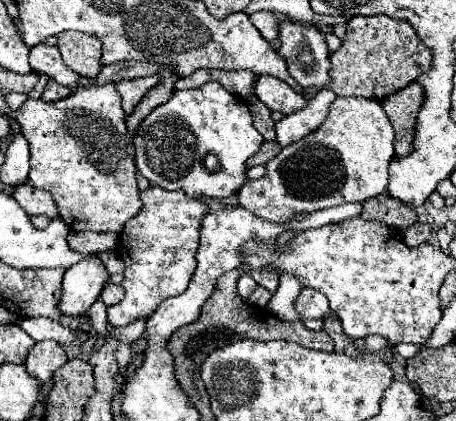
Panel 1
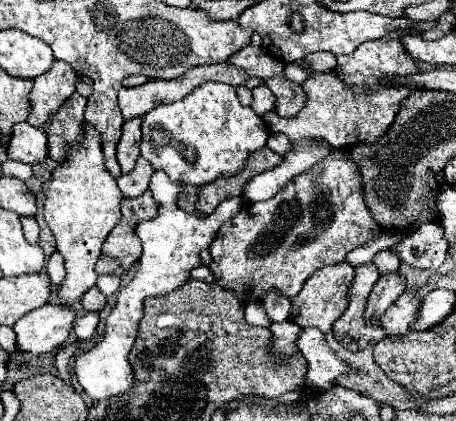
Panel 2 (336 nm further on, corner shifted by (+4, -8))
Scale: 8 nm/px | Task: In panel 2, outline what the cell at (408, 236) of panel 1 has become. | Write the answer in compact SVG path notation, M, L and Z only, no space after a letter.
M399 274L381 276L369 294L367 308L363 314L365 324L375 326L379 318L385 314L385 310L401 296L403 290L405 290L405 278L401 278Z

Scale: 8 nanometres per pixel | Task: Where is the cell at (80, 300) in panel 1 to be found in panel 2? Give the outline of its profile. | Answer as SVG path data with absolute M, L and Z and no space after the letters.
M45 304L37 310L27 312L21 316L13 330L17 334L17 348L19 352L27 354L47 354L59 348L71 328L73 328L75 312L61 304Z

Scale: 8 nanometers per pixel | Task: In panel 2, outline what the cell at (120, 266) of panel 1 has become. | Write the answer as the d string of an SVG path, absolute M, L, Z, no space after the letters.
M85 124L85 144L73 148L63 164L55 168L51 180L45 184L45 222L53 230L57 250L65 260L65 280L61 282L57 296L61 304L79 300L91 286L95 286L97 272L95 262L101 254L101 246L109 232L121 220L121 190L115 178L107 172L101 156L101 138L95 128Z

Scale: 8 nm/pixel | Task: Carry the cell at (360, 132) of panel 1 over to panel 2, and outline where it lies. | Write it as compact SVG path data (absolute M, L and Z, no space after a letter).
M335 150L325 160L315 164L309 172L291 180L287 188L283 188L277 196L245 206L233 220L221 226L209 246L211 264L207 264L207 268L221 288L235 292L241 304L261 302L271 290L291 300L313 272L329 264L345 262L345 256L351 250L381 236L383 228L371 218L371 212L365 206L357 166L349 158L345 158L345 152L347 150Z

